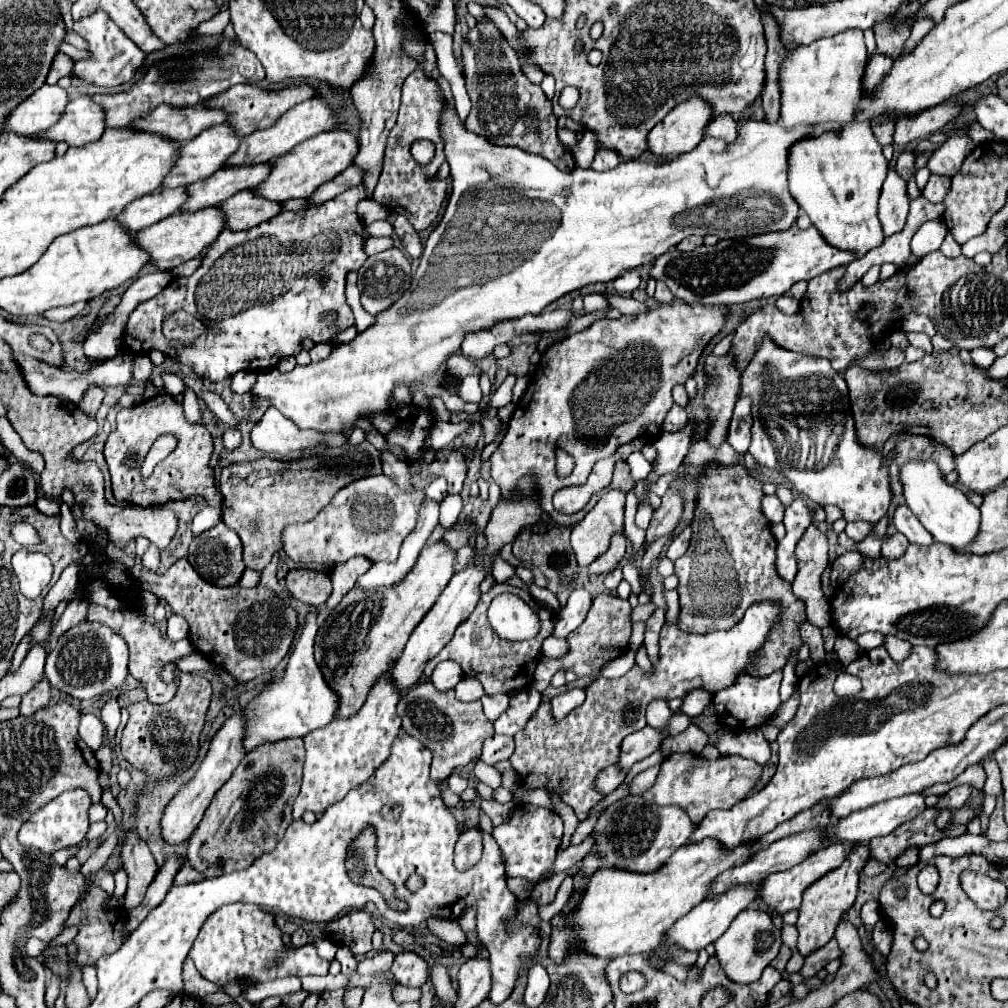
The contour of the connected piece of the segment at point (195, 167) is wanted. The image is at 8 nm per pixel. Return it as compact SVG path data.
M217 124L205 132L201 132L197 138L181 144L179 154L175 158L175 164L171 168L171 172L163 178L161 188L177 188L177 186L189 186L197 180L203 180L207 176L211 176L213 172L217 172L219 168L223 168L225 160L239 148L241 138L235 136L235 132L227 126L227 124Z

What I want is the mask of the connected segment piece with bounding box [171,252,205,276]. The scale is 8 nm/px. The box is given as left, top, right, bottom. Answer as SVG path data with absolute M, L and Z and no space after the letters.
M201 252L197 258L193 258L193 260L189 260L187 264L183 264L183 266L177 266L177 268L173 268L171 270L171 274L173 276L191 276L199 266L201 266L201 262L203 262L203 258L205 258L205 252Z

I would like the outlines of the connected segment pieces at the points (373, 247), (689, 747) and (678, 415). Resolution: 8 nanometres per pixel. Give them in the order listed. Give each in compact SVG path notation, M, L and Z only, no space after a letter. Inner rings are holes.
M367 238L363 242L363 250L367 252L367 256L373 256L377 252L383 252L387 248L393 246L393 240L391 238Z
M691 724L684 736L667 737L661 744L663 759L675 752L700 754L709 744L708 736L698 726ZM688 735L688 736L687 736Z
M673 406L669 416L665 418L665 424L663 424L663 430L665 432L677 432L679 428L683 428L683 421L688 421L685 409L680 406Z

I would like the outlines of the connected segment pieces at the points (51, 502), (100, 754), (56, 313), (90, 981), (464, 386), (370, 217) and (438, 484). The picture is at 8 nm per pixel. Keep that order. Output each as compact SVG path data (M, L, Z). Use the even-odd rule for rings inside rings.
M39 496L35 506L45 514L45 516L59 516L59 502L55 498L47 498L47 496Z
M103 743L103 746L95 752L95 758L99 762L100 771L105 775L109 775L112 768L112 748Z
M85 302L73 304L69 308L53 308L49 312L43 312L43 318L47 318L47 320L59 320L63 324L63 322L69 322L73 316L77 316L83 308L85 308Z
M83 966L83 984L89 992L89 996L93 998L97 994L97 976L95 976L95 968L93 966Z
M473 374L462 379L459 395L466 402L480 401L483 395L479 385L479 375Z
M359 200L357 204L357 214L363 224L371 224L375 220L385 220L389 216L389 210L375 200Z
M443 477L433 480L425 489L426 496L440 502L447 494L447 481Z

